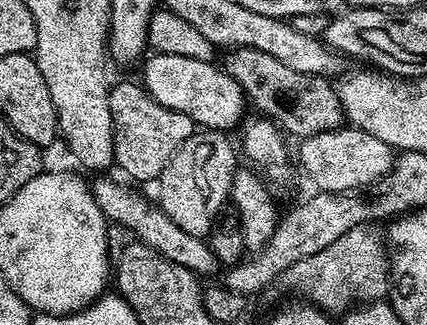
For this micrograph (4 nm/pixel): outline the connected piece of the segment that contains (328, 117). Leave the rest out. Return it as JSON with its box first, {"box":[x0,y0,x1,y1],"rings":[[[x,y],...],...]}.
{"box":[224,46,344,140],"rings":[[[236,46],[225,51],[224,69],[246,94],[249,105],[259,110],[259,115],[277,124],[287,135],[295,134],[301,140],[316,136],[320,132],[337,130],[343,125],[344,115],[341,102],[333,85],[325,77],[317,74],[301,74],[288,64],[280,64],[276,56],[260,52],[260,48]]]}

